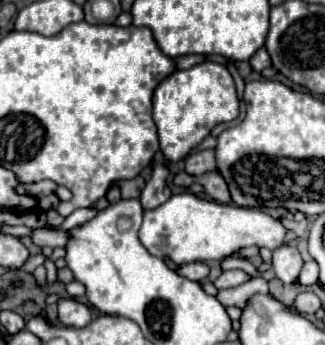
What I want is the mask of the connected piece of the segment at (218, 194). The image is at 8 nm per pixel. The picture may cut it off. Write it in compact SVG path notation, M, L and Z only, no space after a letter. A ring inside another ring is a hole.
M209 172L209 174L203 174L201 178L197 178L197 182L203 184L205 192L209 198L213 198L215 202L221 202L221 204L231 204L231 194L229 194L229 188L227 188L227 182L223 180L223 176L219 172Z

